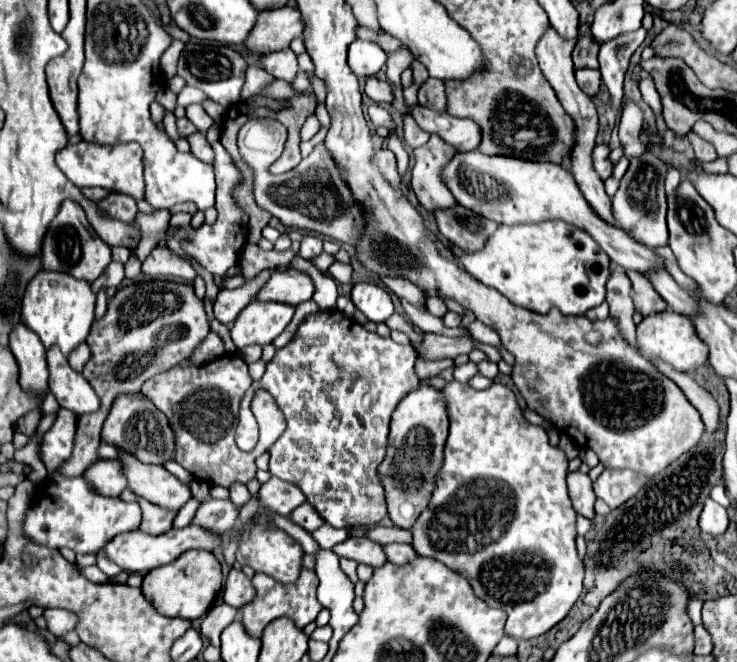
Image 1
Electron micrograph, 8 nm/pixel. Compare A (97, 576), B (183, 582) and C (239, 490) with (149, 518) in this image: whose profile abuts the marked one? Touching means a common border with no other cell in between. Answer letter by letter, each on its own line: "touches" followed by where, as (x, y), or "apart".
A: apart
B: apart
C: apart

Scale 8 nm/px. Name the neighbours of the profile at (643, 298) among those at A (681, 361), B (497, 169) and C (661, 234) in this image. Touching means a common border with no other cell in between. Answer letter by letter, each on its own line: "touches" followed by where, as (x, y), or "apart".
A: touches (655, 312)
B: touches (637, 272)
C: apart

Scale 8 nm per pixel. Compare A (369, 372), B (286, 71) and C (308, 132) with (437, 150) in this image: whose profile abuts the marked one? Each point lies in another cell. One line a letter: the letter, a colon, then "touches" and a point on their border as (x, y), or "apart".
A: apart
B: apart
C: apart

